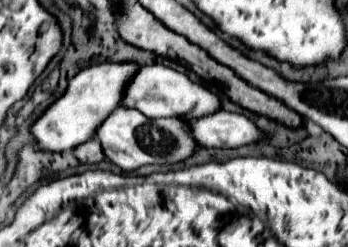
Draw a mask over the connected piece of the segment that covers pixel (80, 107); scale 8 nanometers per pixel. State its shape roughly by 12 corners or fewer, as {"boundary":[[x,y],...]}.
{"boundary":[[136,64],[80,70],[30,126],[42,152],[90,140]]}

